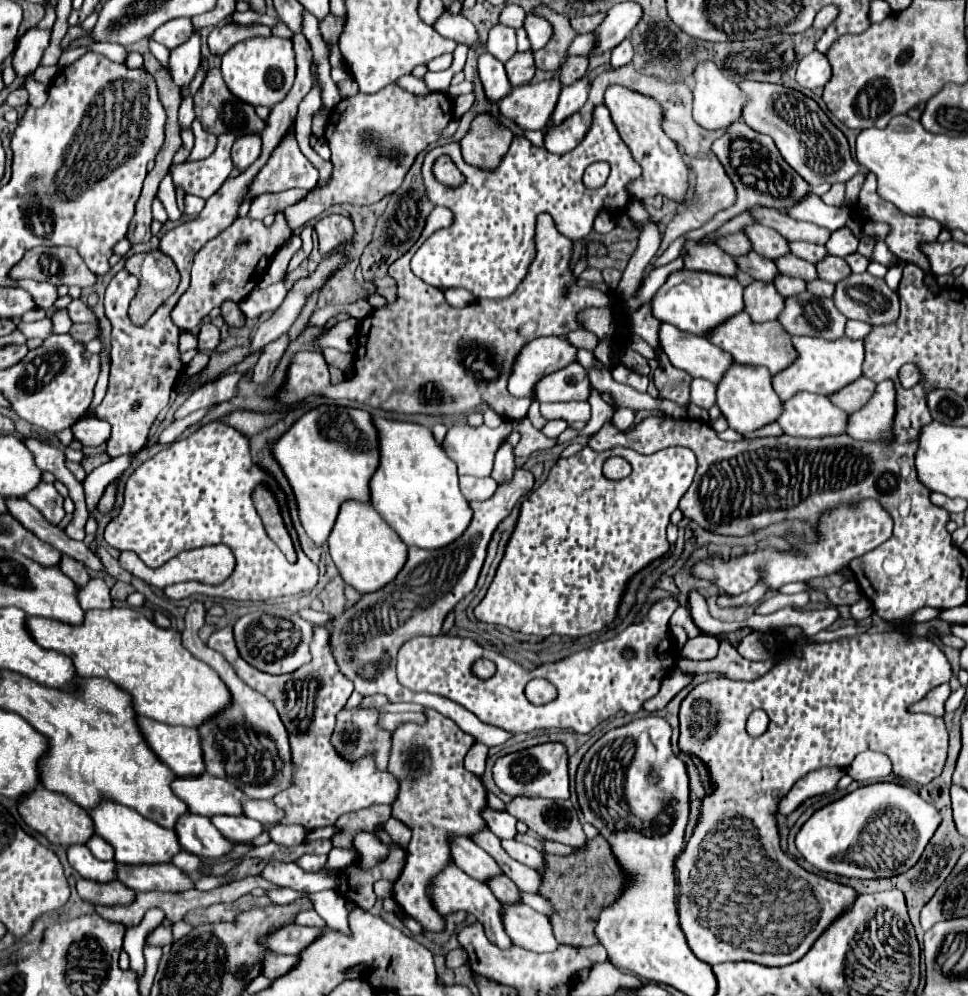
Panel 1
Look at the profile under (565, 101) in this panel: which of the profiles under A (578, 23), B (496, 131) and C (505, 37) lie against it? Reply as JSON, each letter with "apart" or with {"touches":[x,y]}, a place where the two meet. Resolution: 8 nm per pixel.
{"A":"apart","B":"apart","C":"apart"}

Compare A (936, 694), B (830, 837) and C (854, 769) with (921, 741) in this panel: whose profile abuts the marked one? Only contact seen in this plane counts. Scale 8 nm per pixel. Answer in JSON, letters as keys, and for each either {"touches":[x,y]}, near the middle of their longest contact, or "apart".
{"A":{"touches":[921,699]},"B":{"touches":[907,782]},"C":{"touches":[875,751]}}

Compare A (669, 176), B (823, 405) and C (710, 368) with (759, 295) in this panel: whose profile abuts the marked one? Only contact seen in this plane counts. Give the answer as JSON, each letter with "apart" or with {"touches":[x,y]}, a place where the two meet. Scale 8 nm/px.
{"A":"apart","B":"apart","C":"apart"}

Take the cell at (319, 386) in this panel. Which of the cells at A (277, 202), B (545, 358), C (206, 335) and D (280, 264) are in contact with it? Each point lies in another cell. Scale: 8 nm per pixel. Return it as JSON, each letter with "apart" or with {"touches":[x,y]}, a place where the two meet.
{"A":"apart","B":{"touches":[516,360]},"C":"apart","D":"apart"}

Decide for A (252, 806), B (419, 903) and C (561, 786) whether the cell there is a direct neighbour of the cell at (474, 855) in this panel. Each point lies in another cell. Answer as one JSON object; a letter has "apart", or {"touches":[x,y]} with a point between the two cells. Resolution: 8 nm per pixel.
{"A":"apart","B":{"touches":[450,847]},"C":"apart"}

